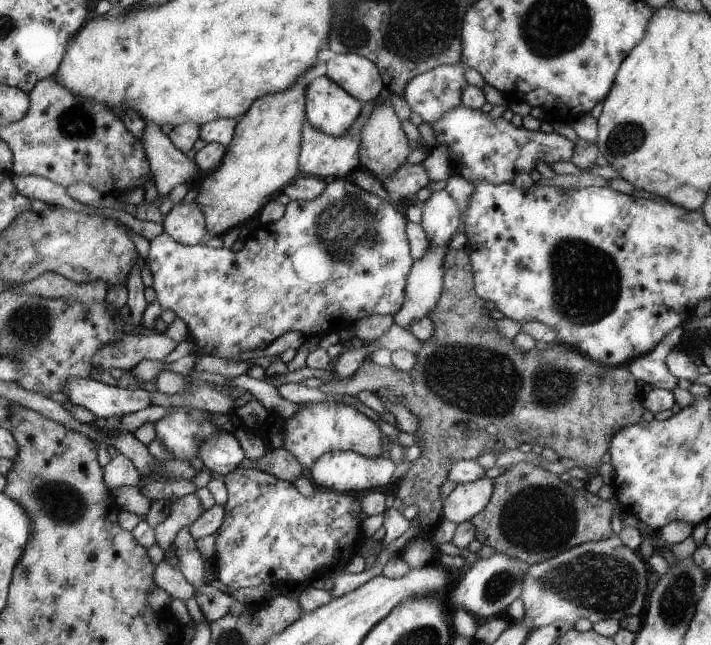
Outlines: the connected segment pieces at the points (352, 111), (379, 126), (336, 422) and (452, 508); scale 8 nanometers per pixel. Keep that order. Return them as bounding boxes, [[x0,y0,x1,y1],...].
[[307,75,362,137],[360,96,411,182],[282,403,382,470],[442,477,495,524]]

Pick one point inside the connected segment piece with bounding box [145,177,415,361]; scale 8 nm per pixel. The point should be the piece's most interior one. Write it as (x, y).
(327, 263)

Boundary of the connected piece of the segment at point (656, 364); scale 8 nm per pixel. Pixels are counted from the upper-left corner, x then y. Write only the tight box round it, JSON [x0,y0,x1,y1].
[628,356,677,391]

